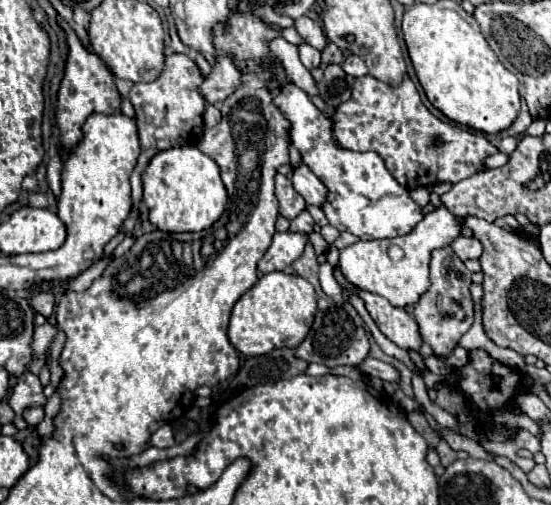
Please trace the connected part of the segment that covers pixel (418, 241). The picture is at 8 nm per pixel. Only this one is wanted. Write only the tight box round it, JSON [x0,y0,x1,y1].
[339,186,461,308]

